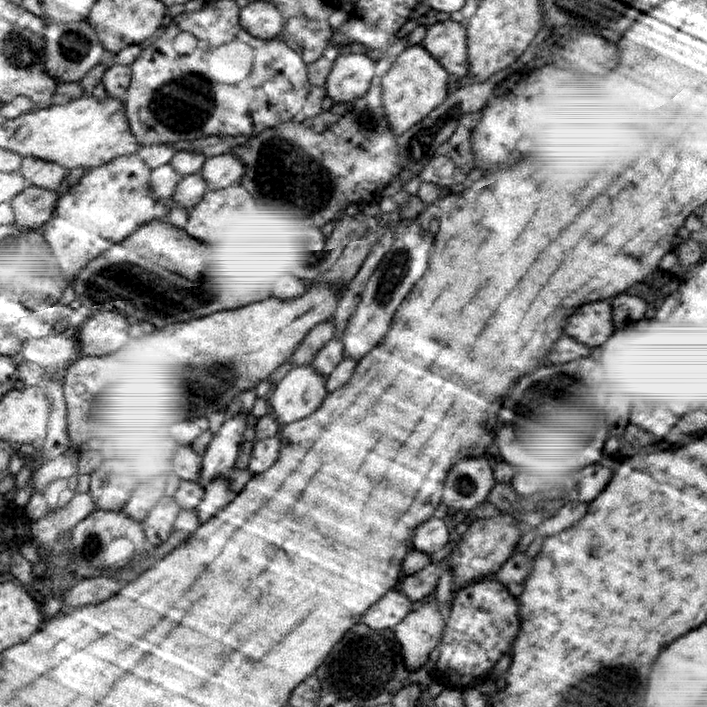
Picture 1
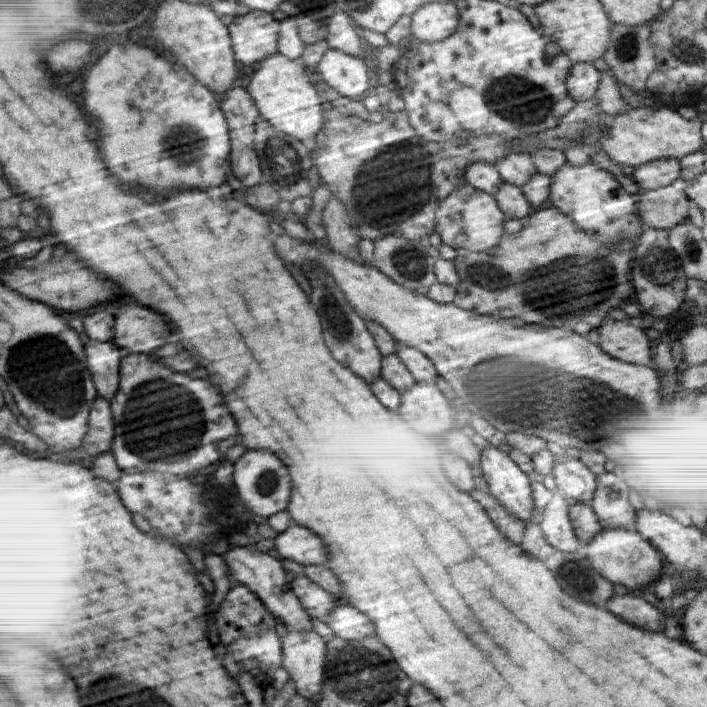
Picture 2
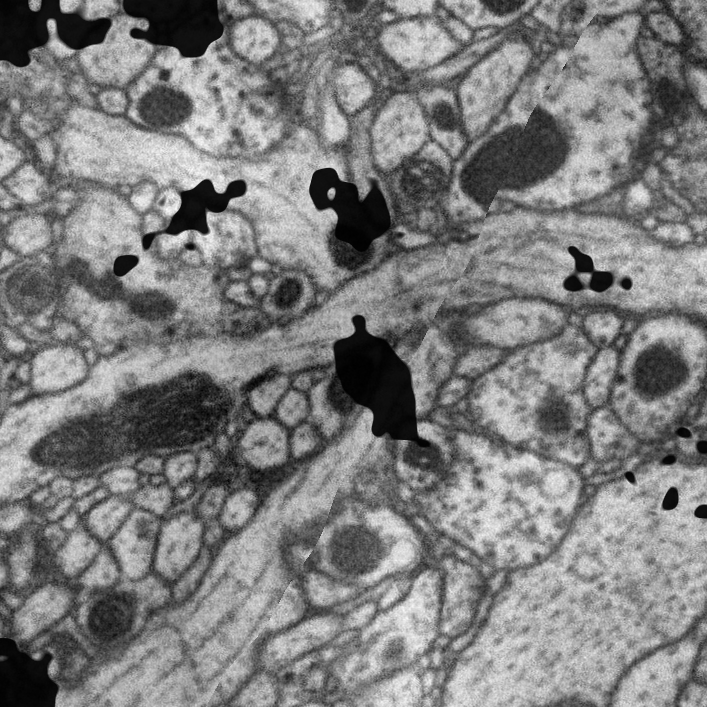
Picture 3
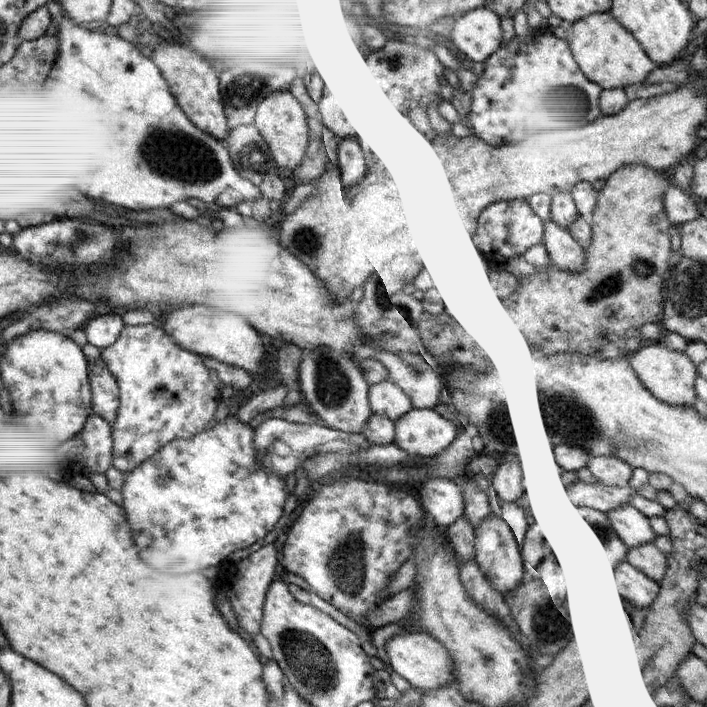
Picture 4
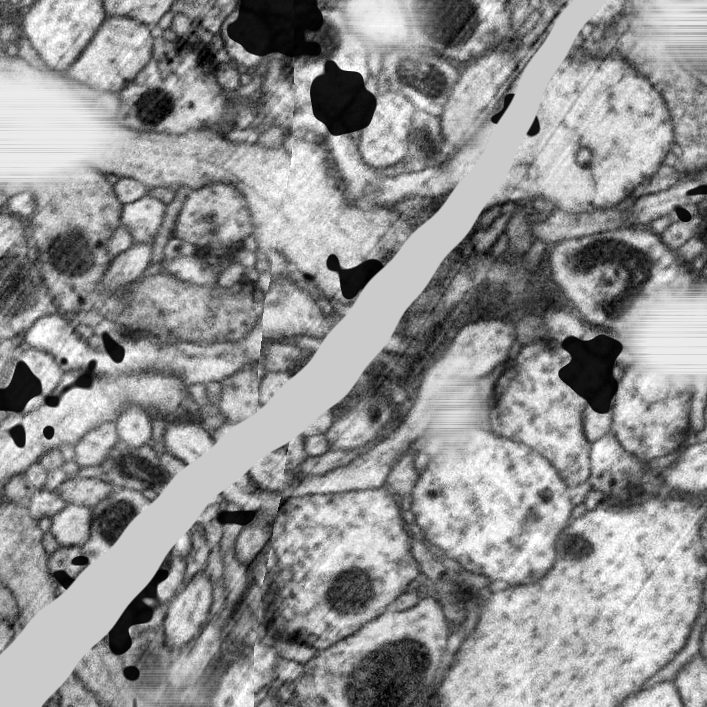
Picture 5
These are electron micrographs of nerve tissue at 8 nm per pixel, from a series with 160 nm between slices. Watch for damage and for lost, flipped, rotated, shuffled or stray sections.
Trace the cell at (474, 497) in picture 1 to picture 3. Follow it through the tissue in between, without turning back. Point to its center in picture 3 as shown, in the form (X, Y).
(423, 451)

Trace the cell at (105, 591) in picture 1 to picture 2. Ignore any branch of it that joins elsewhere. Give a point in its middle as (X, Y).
(634, 610)

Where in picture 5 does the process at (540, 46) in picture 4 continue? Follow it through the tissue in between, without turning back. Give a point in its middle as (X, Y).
(176, 95)

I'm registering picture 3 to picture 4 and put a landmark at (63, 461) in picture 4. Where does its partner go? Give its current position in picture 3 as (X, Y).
(631, 459)

